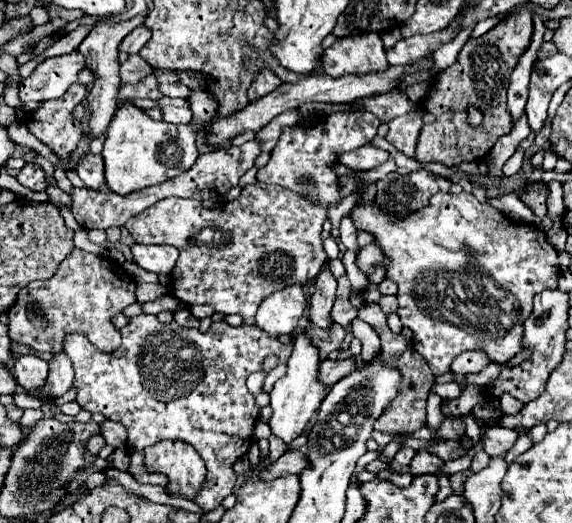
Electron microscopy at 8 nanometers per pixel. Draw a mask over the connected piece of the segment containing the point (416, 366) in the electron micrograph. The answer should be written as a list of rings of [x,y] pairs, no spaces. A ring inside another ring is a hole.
[[[407,349],[401,355],[399,369],[403,373],[401,393],[399,393],[399,397],[395,397],[391,401],[387,411],[375,421],[375,429],[381,431],[381,433],[389,433],[389,435],[411,435],[413,431],[417,431],[417,429],[421,429],[425,425],[425,403],[427,403],[429,389],[435,383],[435,377],[433,377],[427,361],[415,349]]]

